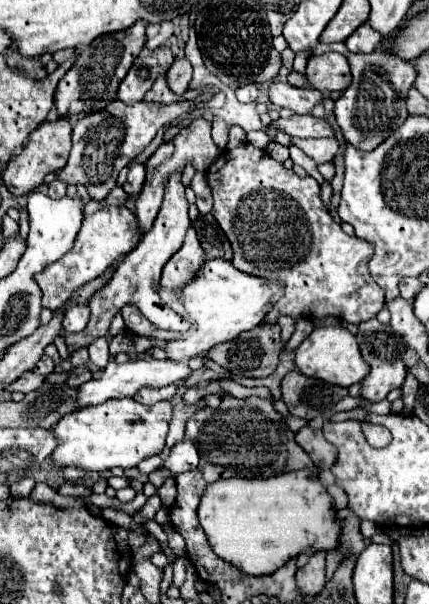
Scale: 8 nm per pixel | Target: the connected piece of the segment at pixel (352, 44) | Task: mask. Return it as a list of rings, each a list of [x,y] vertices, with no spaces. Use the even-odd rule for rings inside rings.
[[[364,23],[352,33],[352,37],[346,39],[346,47],[352,53],[370,53],[380,45],[380,41],[382,41],[382,35],[374,31],[368,23]]]

